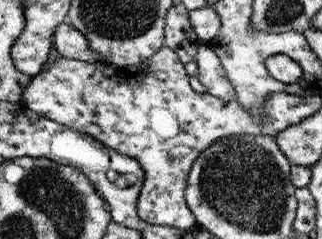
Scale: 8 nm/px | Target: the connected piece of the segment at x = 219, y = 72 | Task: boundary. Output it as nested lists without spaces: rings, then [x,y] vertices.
[[[201,43],[195,59],[198,66],[197,77],[210,95],[218,96],[224,101],[234,100],[237,98],[234,85],[226,77],[219,58],[210,44]]]

